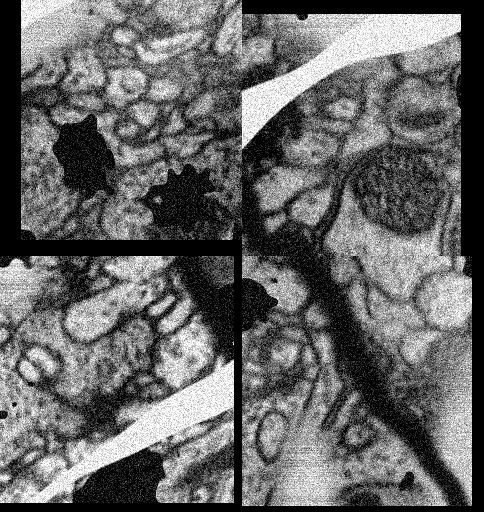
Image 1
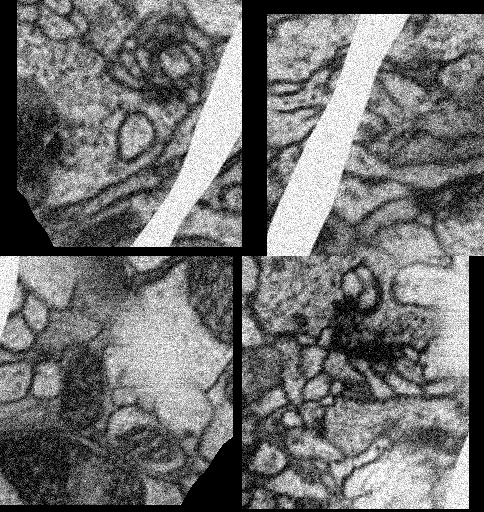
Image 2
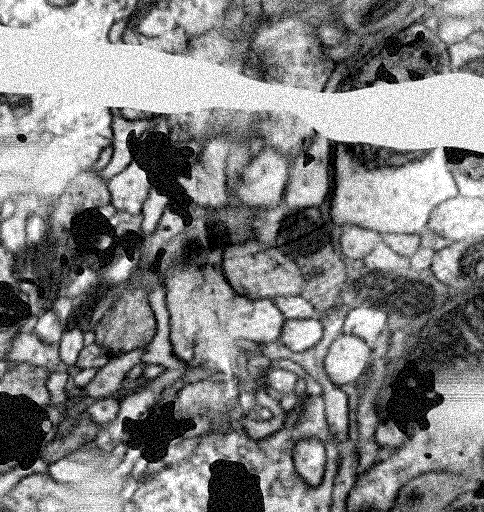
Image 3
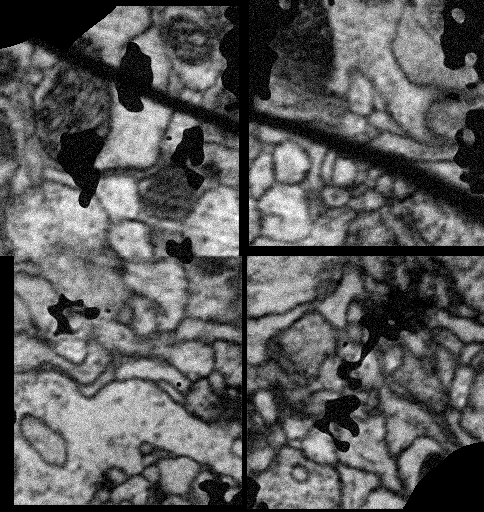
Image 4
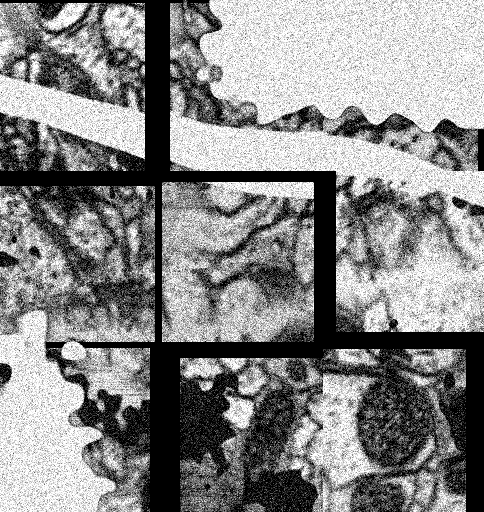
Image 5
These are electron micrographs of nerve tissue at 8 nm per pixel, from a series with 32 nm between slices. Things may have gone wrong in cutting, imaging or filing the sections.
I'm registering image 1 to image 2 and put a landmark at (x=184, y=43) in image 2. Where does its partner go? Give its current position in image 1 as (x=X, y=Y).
(x=282, y=331)

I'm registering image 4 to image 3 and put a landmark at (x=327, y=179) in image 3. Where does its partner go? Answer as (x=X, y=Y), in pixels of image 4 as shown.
(x=115, y=174)

